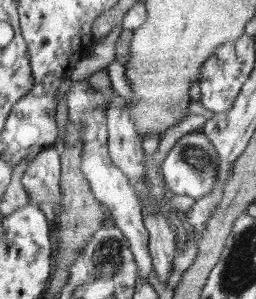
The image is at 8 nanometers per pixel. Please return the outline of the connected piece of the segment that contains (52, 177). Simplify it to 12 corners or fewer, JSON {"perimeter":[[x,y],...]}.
{"perimeter":[[61,150],[29,161],[22,184],[32,203],[60,210]]}

